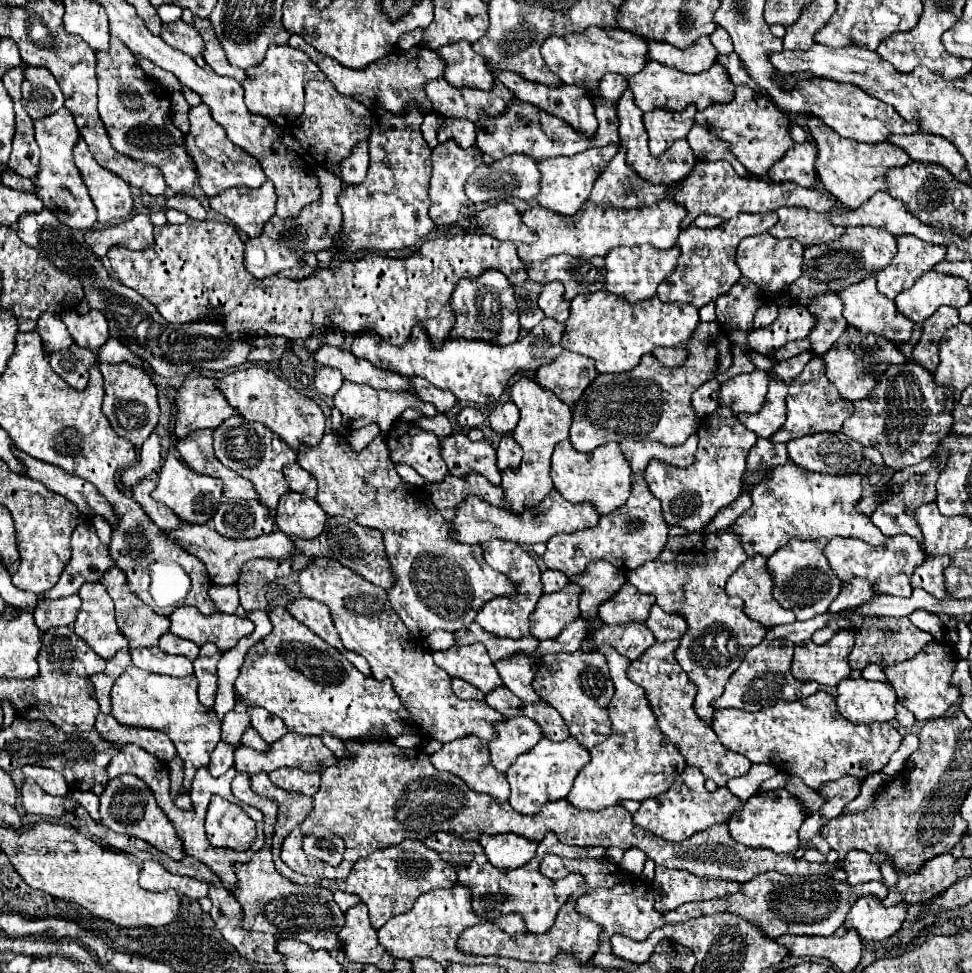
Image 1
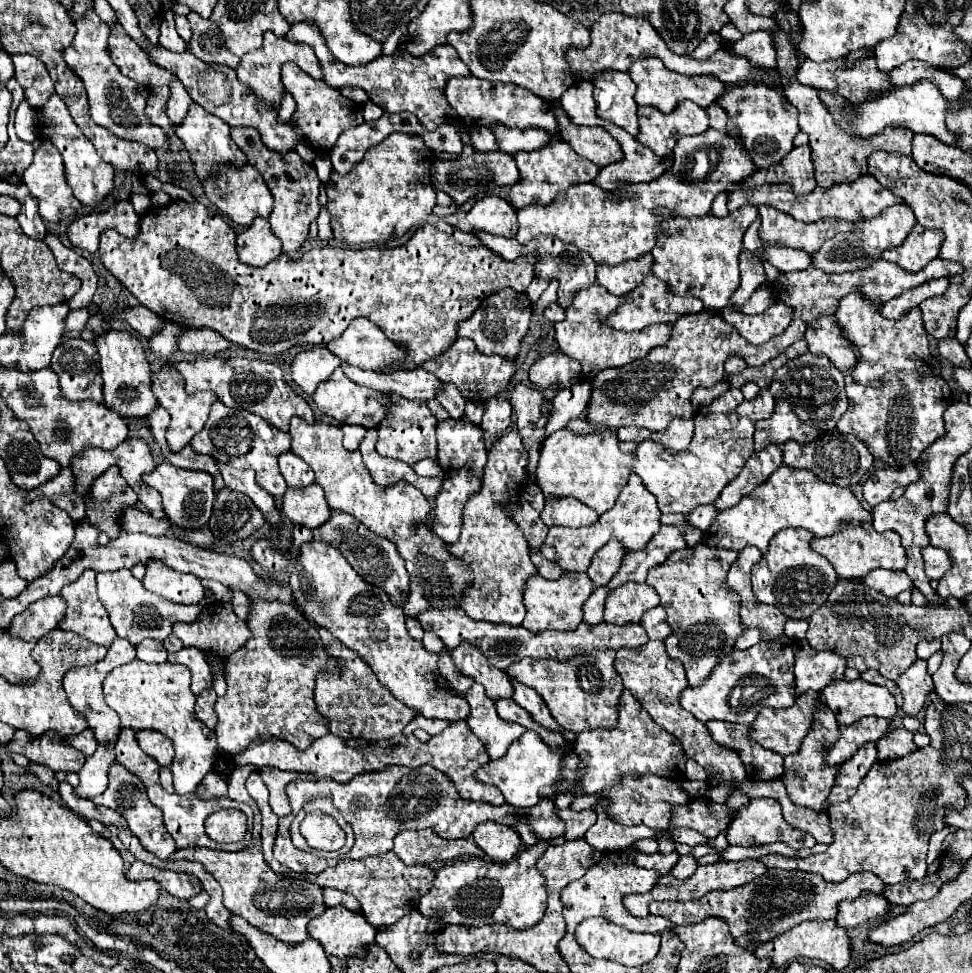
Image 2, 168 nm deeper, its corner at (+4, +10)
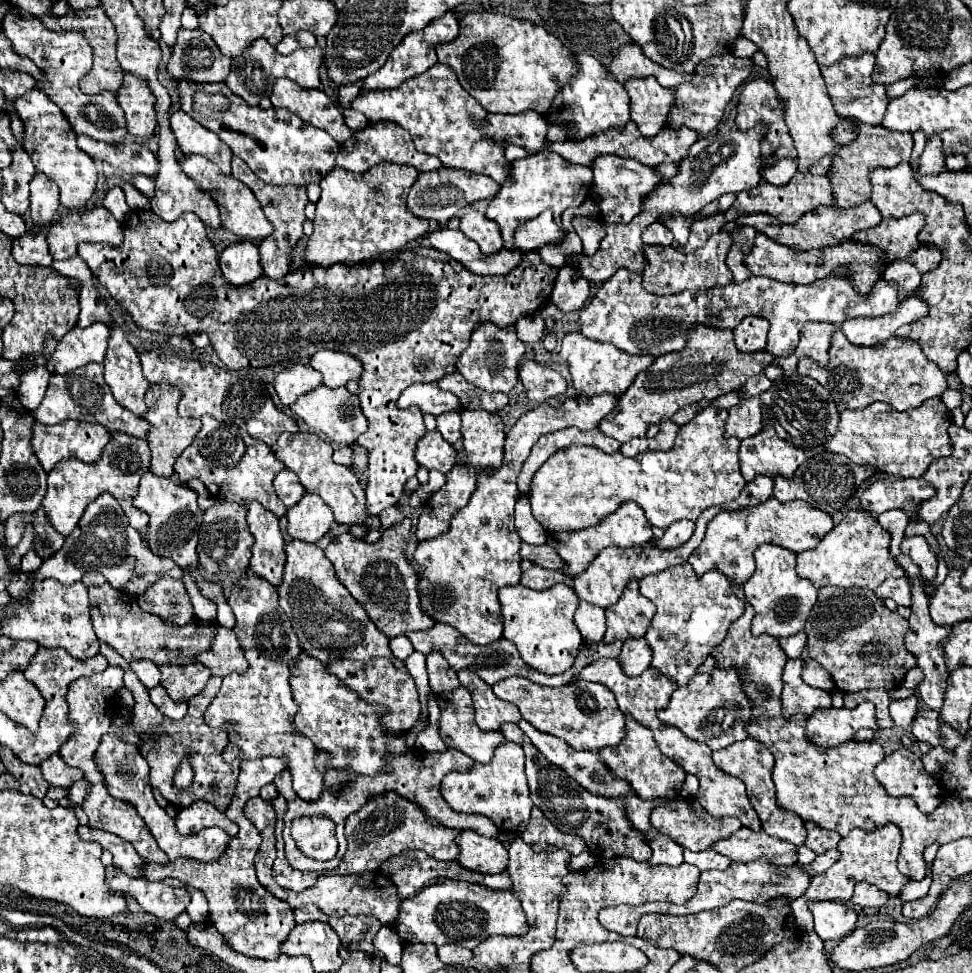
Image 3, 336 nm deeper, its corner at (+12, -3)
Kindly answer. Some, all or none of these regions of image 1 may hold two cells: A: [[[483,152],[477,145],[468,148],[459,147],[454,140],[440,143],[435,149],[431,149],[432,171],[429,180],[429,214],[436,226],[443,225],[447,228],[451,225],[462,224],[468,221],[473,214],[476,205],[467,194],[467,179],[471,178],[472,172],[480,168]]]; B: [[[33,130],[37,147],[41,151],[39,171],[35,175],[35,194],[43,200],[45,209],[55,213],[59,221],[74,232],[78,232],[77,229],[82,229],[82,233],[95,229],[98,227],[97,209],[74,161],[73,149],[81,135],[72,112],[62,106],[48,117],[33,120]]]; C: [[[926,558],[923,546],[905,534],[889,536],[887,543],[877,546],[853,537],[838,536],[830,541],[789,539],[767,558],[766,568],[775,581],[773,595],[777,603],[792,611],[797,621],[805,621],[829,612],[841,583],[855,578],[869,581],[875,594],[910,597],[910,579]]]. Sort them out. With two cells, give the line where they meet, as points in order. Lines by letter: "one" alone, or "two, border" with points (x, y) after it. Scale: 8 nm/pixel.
A: one
B: one
C: two, border (827, 541), (823, 551), (824, 557), (831, 570), (843, 581)

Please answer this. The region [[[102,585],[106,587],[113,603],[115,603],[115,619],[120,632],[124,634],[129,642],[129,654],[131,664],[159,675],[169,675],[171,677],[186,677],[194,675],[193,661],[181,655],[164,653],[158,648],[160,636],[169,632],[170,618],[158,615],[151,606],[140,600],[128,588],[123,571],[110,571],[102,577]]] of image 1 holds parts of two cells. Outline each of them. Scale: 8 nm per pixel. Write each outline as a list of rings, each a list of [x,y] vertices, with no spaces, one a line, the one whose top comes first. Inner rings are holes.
[[[110,571],[102,577],[113,603],[120,632],[128,639],[129,648],[158,646],[160,636],[169,632],[170,618],[158,615],[128,588],[123,571]]]
[[[158,646],[129,648],[131,664],[159,675],[186,677],[194,675],[193,661],[181,655],[164,653]]]

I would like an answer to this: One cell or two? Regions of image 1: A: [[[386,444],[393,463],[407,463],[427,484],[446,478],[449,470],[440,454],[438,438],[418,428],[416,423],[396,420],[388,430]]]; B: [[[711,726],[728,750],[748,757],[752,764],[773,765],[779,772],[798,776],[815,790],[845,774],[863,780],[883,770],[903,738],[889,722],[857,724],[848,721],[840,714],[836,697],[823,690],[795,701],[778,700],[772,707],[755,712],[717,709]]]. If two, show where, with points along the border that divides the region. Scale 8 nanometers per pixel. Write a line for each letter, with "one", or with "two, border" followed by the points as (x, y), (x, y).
A: one
B: one

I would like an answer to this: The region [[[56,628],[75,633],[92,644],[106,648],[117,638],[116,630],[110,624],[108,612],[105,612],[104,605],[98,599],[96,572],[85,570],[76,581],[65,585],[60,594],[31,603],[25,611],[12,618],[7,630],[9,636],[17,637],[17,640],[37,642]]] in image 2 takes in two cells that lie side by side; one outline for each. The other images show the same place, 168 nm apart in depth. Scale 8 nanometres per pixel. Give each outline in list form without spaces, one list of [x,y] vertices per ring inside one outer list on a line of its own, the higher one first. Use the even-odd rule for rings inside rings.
[[[85,570],[76,581],[62,588],[60,596],[65,601],[65,613],[58,622],[58,628],[75,633],[76,636],[85,638],[92,644],[110,647],[110,644],[117,638],[117,634],[110,624],[108,612],[105,612],[104,605],[98,599],[96,572]]]
[[[60,594],[39,599],[12,618],[7,627],[9,636],[17,637],[17,640],[37,642],[48,632],[58,628],[58,622],[64,613],[65,601]]]

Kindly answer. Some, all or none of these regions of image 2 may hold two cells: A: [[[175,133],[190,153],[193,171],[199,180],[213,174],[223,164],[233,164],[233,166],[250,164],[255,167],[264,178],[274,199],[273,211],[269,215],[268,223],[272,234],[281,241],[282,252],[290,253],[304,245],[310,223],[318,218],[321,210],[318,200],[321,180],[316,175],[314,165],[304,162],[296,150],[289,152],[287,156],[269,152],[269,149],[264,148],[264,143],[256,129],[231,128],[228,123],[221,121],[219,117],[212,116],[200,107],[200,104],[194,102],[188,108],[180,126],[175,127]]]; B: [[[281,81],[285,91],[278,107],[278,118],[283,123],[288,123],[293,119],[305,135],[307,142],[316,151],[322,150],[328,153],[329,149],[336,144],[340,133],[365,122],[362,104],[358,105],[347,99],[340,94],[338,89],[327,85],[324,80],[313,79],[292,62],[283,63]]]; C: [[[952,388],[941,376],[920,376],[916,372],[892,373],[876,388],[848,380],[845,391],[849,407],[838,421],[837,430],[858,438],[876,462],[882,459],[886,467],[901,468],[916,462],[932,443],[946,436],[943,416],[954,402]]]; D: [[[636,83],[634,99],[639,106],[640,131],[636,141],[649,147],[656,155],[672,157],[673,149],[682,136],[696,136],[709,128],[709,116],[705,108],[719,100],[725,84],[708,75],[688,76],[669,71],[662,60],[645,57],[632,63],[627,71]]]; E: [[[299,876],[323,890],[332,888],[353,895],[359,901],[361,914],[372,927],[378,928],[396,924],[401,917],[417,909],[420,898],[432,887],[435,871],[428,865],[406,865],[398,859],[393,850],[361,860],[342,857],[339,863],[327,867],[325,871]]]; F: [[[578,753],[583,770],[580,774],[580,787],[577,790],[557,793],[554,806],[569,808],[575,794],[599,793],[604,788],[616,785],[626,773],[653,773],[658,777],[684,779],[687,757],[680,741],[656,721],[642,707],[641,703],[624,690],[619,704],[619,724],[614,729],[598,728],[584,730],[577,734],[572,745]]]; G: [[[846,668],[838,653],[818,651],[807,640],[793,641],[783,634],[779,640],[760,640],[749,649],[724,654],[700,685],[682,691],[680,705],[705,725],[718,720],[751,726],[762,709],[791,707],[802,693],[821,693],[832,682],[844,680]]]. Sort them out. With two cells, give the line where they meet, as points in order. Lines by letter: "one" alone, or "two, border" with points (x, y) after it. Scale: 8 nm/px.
A: two, border (231, 128), (231, 140), (243, 154), (247, 163)
B: two, border (285, 90), (291, 94), (296, 104), (292, 118)
C: one
D: two, border (639, 106), (655, 106), (662, 112), (667, 113), (682, 100), (687, 99), (704, 108)
E: one
F: one
G: two, border (794, 641), (792, 691), (796, 697)

